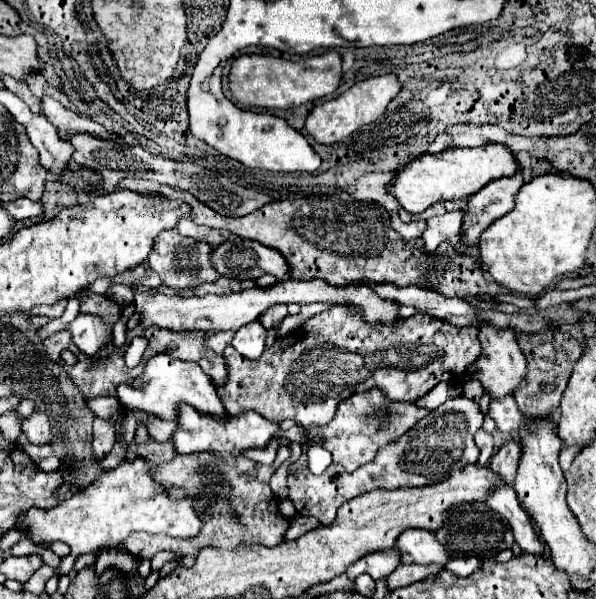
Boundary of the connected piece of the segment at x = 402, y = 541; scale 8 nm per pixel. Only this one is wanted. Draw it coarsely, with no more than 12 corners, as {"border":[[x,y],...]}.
{"border":[[407,529],[395,549],[401,563],[449,561],[447,549],[425,529]]}

